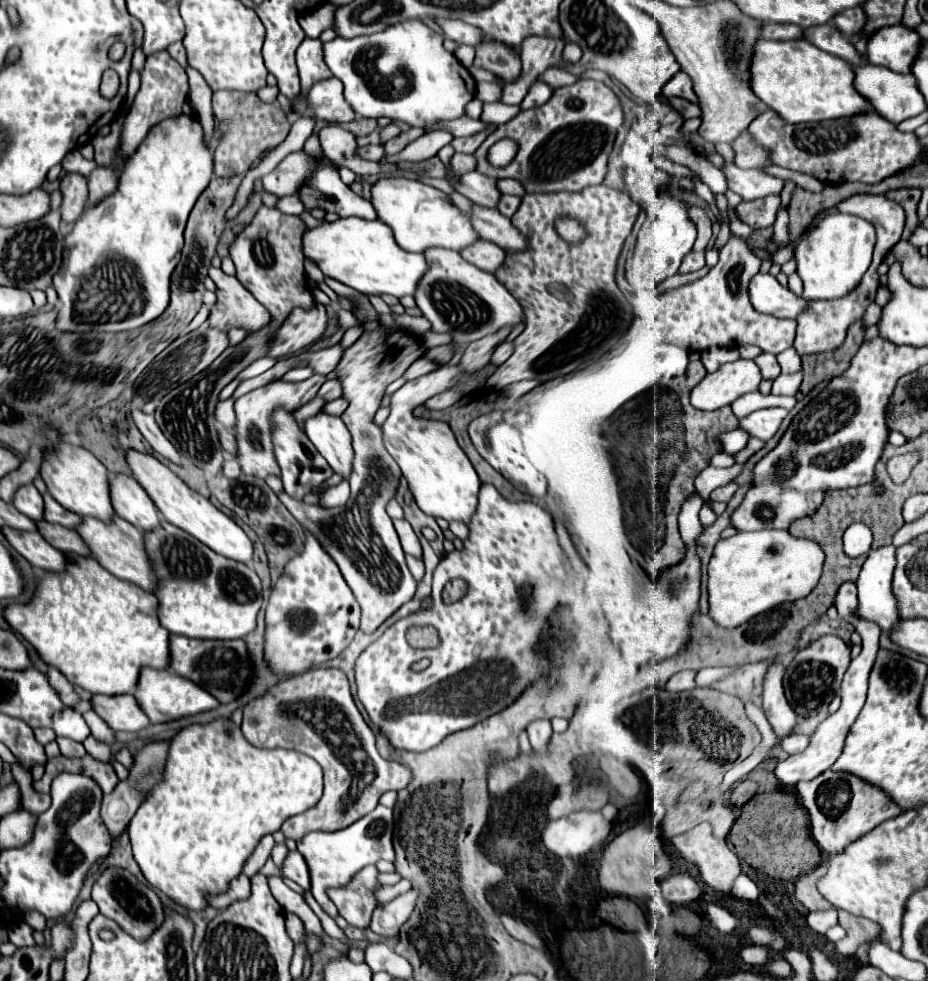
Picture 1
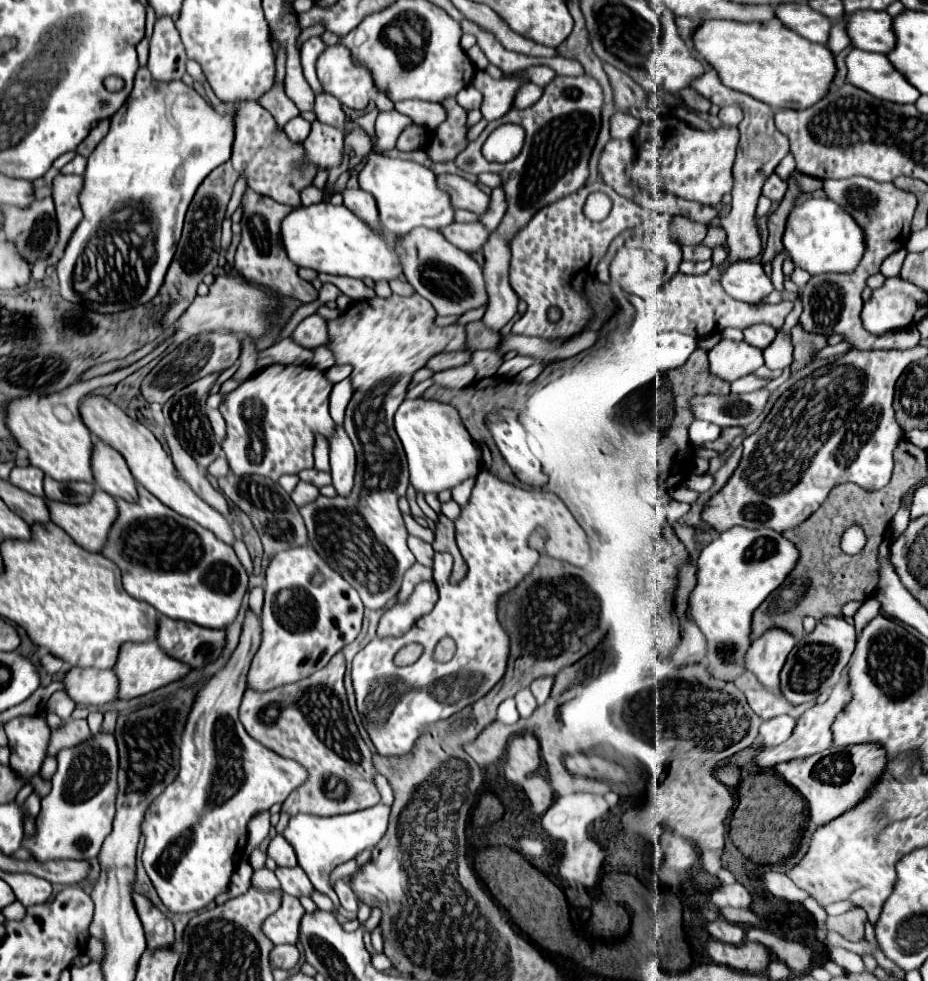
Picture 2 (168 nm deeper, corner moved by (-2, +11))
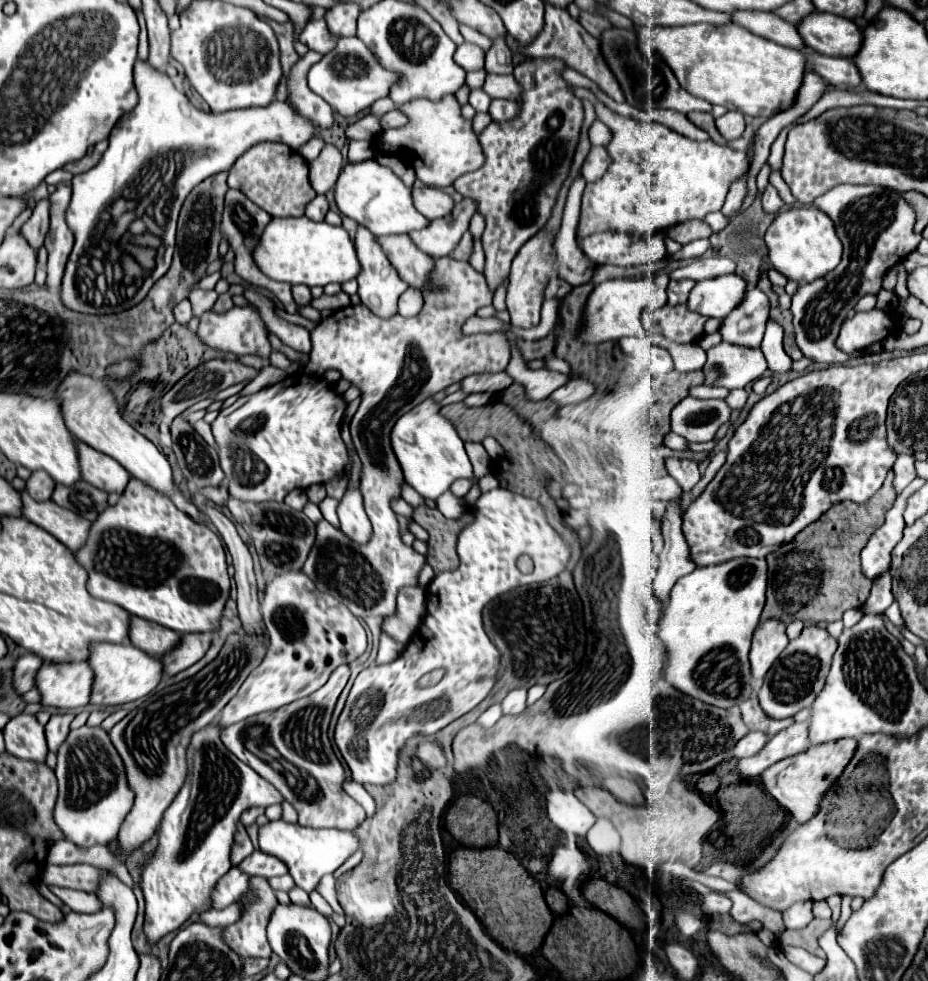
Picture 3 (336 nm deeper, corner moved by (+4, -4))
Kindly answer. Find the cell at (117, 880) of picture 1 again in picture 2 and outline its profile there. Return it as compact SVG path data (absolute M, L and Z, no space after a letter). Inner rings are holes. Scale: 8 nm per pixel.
M134 891L132 901L134 901L138 917L144 925L148 947L156 949L156 947L172 945L174 943L174 925L172 925L172 921L146 895L140 895L140 893Z

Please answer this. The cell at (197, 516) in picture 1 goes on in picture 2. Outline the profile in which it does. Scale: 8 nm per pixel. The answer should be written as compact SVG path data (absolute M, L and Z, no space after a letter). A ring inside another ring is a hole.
M86 397L80 403L80 415L82 415L84 425L90 429L90 433L94 433L102 441L106 441L110 447L114 447L126 459L134 479L144 489L148 489L156 499L160 499L164 505L174 509L178 515L188 517L188 519L196 521L198 525L210 529L220 541L224 541L228 545L232 545L236 541L236 533L232 533L232 521L228 521L228 517L224 517L220 511L210 507L206 501L202 501L202 497L198 497L192 491L192 487L178 475L178 471L172 463L172 457L162 449L160 441L152 435L152 431L148 427L144 427L138 421L132 421L120 407L116 407L114 403L110 403L104 397Z

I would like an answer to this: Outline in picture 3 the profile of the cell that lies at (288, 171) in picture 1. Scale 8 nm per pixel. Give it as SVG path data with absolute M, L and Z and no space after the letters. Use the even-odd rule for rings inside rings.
M312 138L308 144L304 144L298 152L300 152L300 156L304 158L304 160L314 160L318 154L320 154L320 150L324 148L324 140L322 138Z

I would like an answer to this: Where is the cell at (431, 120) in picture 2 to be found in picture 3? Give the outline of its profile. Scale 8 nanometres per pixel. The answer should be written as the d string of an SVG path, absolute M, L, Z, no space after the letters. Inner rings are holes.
M392 110L392 112L386 112L382 118L380 118L380 126L386 130L386 128L398 128L406 124L406 116L400 112L400 110Z

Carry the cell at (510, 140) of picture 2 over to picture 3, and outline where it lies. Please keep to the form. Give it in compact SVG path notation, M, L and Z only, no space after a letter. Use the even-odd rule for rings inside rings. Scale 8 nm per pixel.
M442 96L438 102L430 100L412 100L410 104L402 104L400 112L406 112L408 124L394 130L384 130L378 146L418 170L418 180L426 186L446 188L452 182L484 164L484 154L478 141L478 136L472 129L472 121L466 120L460 114L460 104L456 96Z

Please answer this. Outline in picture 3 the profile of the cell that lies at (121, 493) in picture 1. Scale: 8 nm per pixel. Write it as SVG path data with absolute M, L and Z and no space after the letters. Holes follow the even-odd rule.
M76 440L76 450L80 472L86 482L104 488L106 492L122 492L126 488L130 476L114 458L88 448L88 444L82 444L80 440Z

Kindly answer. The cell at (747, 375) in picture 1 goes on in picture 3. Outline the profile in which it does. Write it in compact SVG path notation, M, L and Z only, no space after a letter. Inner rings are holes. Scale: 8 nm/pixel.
M720 342L706 352L706 364L702 370L706 376L706 386L724 386L732 390L744 388L762 378L768 370L768 364L760 346L746 348Z

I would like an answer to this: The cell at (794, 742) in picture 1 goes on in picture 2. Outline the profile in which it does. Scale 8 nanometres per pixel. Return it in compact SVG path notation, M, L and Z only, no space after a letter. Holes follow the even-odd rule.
M780 715L762 723L760 739L764 747L774 747L774 745L784 743L794 733L794 729L796 729L796 719L788 715Z

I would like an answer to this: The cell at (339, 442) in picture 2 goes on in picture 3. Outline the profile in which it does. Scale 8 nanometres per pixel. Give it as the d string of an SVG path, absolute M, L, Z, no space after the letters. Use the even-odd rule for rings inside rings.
M348 486L344 498L340 500L338 516L340 516L340 530L346 536L350 536L350 540L366 544L372 528L370 528L370 518L366 516L362 506L362 494L358 490Z

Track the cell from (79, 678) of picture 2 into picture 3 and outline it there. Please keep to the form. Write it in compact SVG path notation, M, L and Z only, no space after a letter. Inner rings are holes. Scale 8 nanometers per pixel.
M44 662L36 672L34 686L44 706L82 708L90 702L94 672L86 662L50 664Z

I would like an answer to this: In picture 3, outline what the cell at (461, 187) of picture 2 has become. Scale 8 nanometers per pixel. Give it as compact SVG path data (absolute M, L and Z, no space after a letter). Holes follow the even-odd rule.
M422 186L422 188L412 188L412 192L414 192L414 206L428 220L448 216L452 212L452 208L454 208L452 198L440 188Z

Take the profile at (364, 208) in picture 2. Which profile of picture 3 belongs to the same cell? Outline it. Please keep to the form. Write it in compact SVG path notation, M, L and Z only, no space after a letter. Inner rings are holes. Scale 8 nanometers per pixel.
M362 226L356 232L356 252L358 252L358 262L362 264L362 272L356 278L358 280L358 296L360 296L362 304L366 308L370 308L370 312L374 312L380 318L390 318L390 316L398 314L398 306L396 304L398 304L400 294L408 290L408 284L392 268L392 264L388 262L386 254L382 252L382 248L374 242L374 236Z

